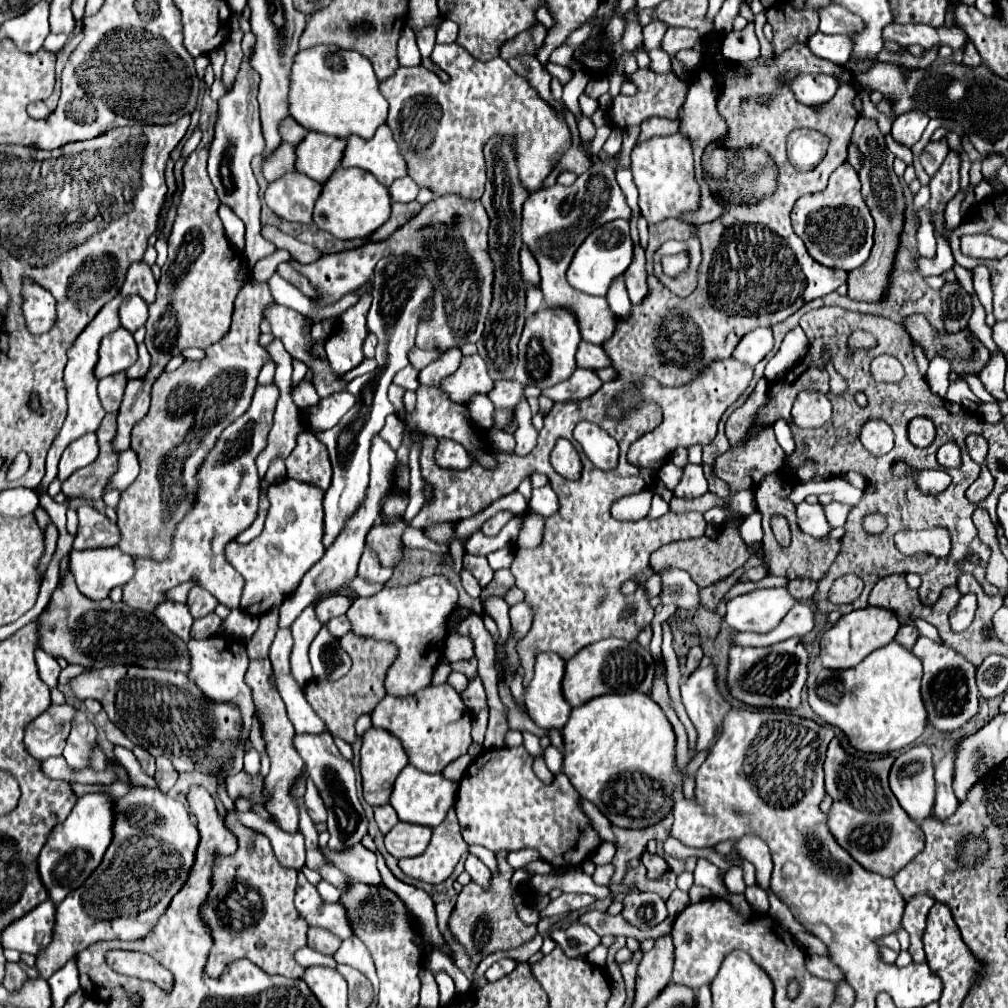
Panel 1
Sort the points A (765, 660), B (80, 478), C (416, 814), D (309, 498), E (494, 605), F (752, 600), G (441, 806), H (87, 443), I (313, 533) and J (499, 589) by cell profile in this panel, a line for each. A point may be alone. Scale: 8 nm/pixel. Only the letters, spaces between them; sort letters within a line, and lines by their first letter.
A
B
C G
D I
E
F
H
J

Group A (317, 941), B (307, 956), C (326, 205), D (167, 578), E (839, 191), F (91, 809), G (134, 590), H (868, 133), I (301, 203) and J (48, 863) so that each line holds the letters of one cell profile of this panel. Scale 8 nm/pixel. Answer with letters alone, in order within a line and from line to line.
A
B
C
D G
E
F J
H
I

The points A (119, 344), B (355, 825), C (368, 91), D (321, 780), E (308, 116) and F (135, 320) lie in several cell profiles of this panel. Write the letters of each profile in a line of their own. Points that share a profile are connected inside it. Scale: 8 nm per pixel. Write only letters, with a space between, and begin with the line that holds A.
A
B D
C E
F

